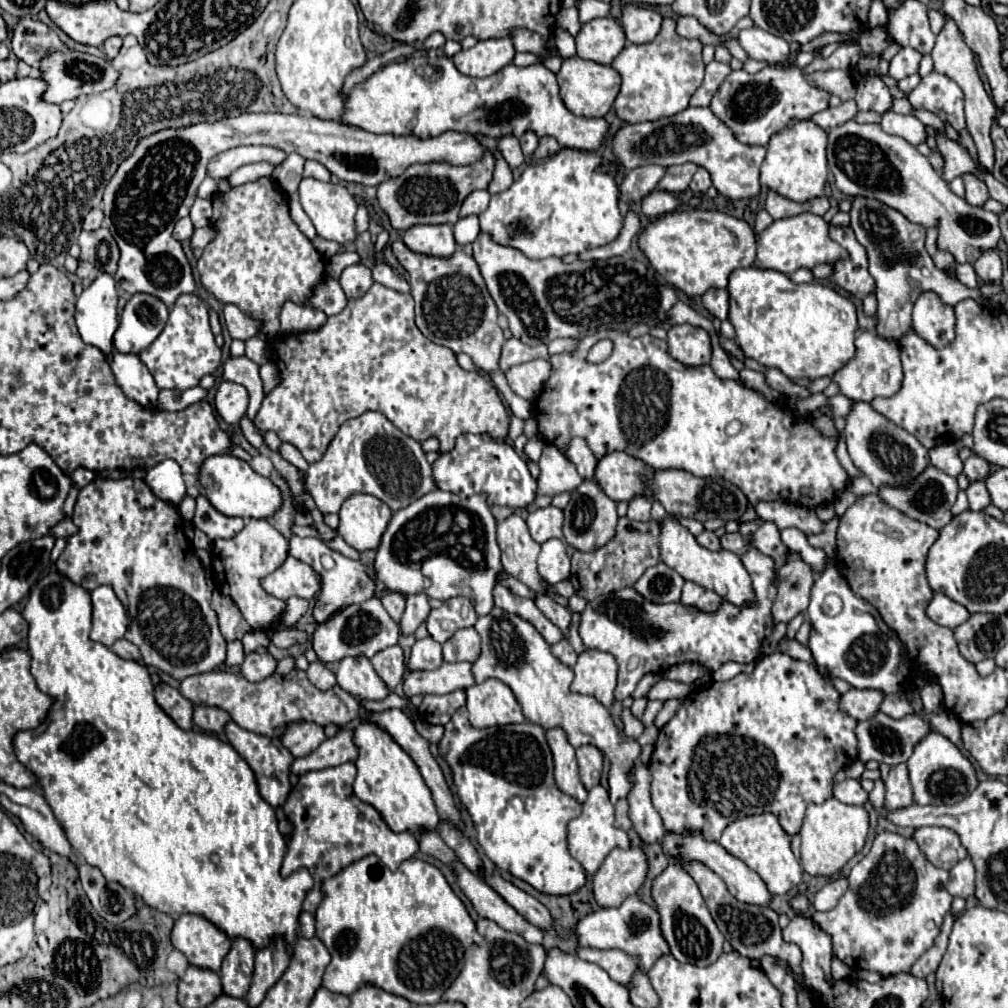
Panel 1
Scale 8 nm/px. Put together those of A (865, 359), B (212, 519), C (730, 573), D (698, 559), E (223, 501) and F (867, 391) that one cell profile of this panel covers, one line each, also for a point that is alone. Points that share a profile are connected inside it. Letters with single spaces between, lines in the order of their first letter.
A F
B
C D
E

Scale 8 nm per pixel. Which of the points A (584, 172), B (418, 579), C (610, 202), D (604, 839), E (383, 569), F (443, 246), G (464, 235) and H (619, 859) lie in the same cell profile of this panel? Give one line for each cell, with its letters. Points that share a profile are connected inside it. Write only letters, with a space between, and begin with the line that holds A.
A C
B E
D
F
G
H

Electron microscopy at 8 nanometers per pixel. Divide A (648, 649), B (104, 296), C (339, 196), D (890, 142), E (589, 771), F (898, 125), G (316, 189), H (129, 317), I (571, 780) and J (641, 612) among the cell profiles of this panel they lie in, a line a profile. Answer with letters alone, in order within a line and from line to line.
A J
B
C G
D
E
F
H
I

